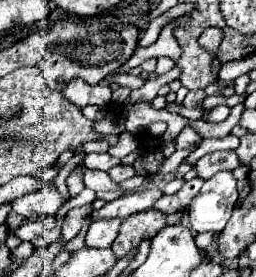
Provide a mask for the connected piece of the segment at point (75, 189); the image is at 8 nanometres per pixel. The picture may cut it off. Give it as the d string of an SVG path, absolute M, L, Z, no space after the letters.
M82 161L80 165L76 165L76 167L70 171L70 175L68 175L68 179L66 179L66 185L68 185L70 197L78 195L78 193L84 189L84 183L82 183L82 175L84 175L84 171L86 171L84 161Z

